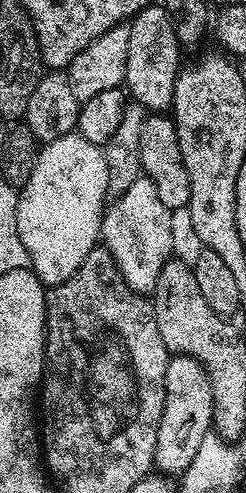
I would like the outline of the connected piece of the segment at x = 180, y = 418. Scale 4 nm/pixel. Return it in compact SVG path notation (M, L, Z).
M173 355L167 365L165 374L165 400L163 401L163 417L159 421L159 433L153 458L156 470L166 477L179 477L195 461L195 453L199 453L199 445L203 445L203 437L211 433L213 427L213 394L211 381L203 369L190 355Z

